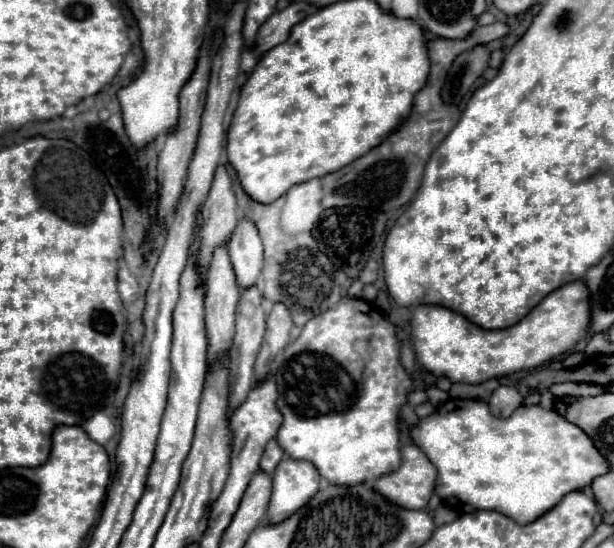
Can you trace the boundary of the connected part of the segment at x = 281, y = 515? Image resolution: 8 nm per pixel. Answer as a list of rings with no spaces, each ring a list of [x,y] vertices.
[[[283,458],[273,474],[273,492],[267,506],[267,522],[279,524],[301,510],[319,490],[319,474],[309,462]]]

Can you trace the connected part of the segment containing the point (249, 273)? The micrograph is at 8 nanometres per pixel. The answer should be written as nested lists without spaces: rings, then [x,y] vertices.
[[[241,218],[227,244],[227,250],[239,288],[245,290],[255,286],[263,268],[263,244],[251,220]]]

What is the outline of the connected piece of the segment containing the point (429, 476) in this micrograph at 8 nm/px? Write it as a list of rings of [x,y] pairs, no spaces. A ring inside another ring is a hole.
[[[415,444],[401,446],[401,466],[399,470],[381,476],[373,490],[387,498],[391,504],[397,504],[407,510],[423,510],[433,494],[437,470],[421,454]]]

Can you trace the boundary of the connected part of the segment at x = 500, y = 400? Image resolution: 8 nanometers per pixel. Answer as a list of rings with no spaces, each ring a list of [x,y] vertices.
[[[499,386],[489,398],[491,412],[501,418],[507,418],[509,414],[513,414],[513,410],[517,410],[521,404],[523,404],[523,396],[513,386]]]

